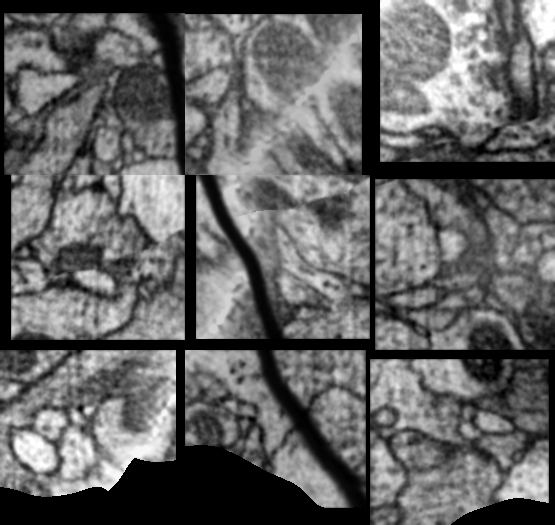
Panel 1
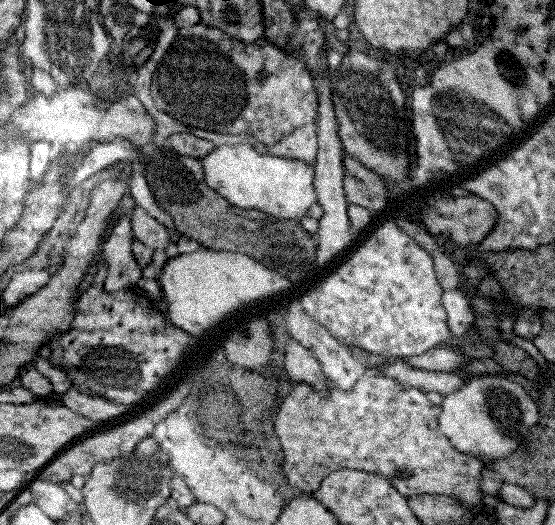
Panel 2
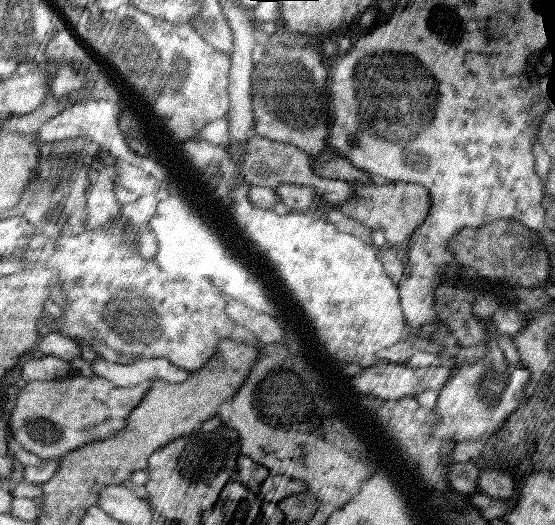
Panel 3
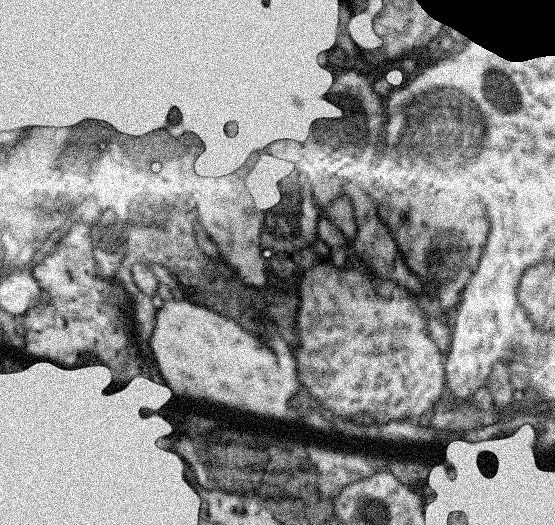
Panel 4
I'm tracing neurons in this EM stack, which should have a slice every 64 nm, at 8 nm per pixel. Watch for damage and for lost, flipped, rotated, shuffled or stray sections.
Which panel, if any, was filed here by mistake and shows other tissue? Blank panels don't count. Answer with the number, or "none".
none

